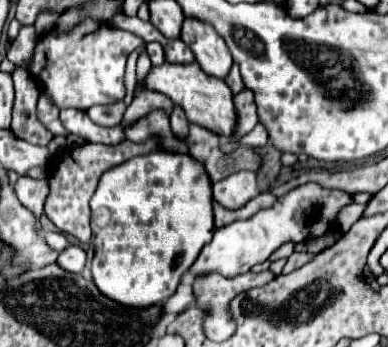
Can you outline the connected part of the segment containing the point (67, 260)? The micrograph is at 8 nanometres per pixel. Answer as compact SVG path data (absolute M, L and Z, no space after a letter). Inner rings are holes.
M71 244L67 246L59 258L57 258L57 264L63 268L63 270L69 270L69 272L81 272L85 268L85 262L87 262L87 256L85 256L85 250Z

